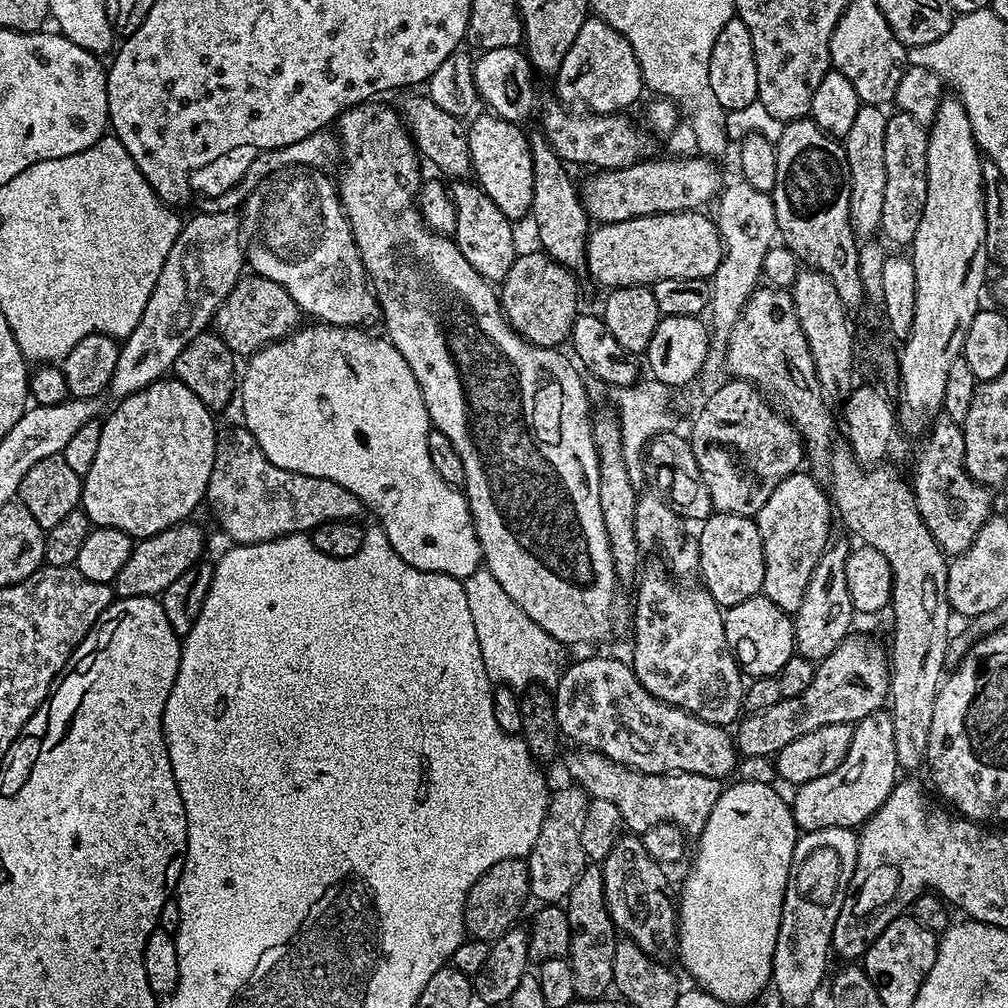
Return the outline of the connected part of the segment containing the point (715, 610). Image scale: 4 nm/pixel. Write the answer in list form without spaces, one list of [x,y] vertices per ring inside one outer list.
[[[663,563],[643,565],[635,585],[632,669],[654,698],[678,706],[702,722],[735,725],[744,708],[746,680],[726,642],[724,612],[703,586],[683,588],[680,584]]]

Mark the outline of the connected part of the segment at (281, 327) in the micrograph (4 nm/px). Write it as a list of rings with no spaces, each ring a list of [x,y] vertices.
[[[244,274],[216,312],[214,331],[237,357],[247,358],[267,344],[291,336],[301,324],[300,307],[290,294],[286,294],[286,290],[282,290],[282,286],[278,286],[278,282],[270,282],[270,278],[255,274]]]

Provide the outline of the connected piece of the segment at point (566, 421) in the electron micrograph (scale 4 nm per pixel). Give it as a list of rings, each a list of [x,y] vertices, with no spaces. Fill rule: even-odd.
[[[365,102],[362,104],[355,104],[352,108],[347,108],[338,119],[335,121],[334,128],[338,133],[338,144],[342,149],[342,156],[344,152],[344,160],[348,165],[344,168],[344,173],[341,174],[340,180],[338,179],[338,195],[340,197],[340,205],[344,207],[344,217],[348,220],[349,226],[352,227],[352,237],[354,242],[358,246],[360,251],[360,257],[364,263],[364,269],[368,272],[368,283],[371,291],[375,293],[376,303],[378,305],[379,315],[384,316],[384,328],[386,331],[386,338],[392,345],[398,350],[398,354],[402,354],[402,358],[406,358],[406,366],[410,366],[410,370],[414,370],[414,378],[418,378],[418,386],[422,390],[422,398],[426,402],[426,410],[428,411],[428,418],[431,427],[435,431],[446,434],[446,438],[450,438],[450,442],[454,442],[454,450],[458,450],[458,458],[462,458],[462,470],[464,471],[464,482],[462,491],[465,496],[468,497],[468,509],[472,512],[472,520],[476,524],[476,533],[478,534],[478,542],[480,543],[480,554],[482,557],[482,564],[490,574],[497,579],[497,582],[502,589],[506,590],[510,598],[517,603],[517,606],[526,612],[530,618],[546,630],[547,634],[550,634],[557,640],[558,643],[563,646],[570,646],[570,644],[580,644],[583,640],[604,640],[612,632],[612,619],[616,616],[616,588],[618,589],[618,581],[616,579],[616,571],[614,570],[614,558],[610,554],[610,540],[606,538],[606,522],[602,522],[602,506],[598,503],[598,478],[600,477],[600,459],[596,453],[596,447],[594,446],[594,438],[592,437],[592,422],[593,417],[588,416],[588,401],[590,401],[590,395],[585,388],[585,377],[582,375],[581,369],[577,367],[575,363],[567,355],[563,356],[563,351],[554,348],[539,348],[534,346],[528,340],[523,340],[519,334],[516,333],[513,328],[510,327],[508,321],[505,320],[503,312],[500,310],[500,297],[497,289],[493,287],[489,281],[483,280],[478,274],[478,270],[474,270],[474,266],[470,266],[470,262],[466,262],[466,258],[458,250],[455,239],[449,238],[447,235],[439,232],[432,231],[424,222],[423,216],[414,207],[418,200],[418,193],[422,187],[422,179],[420,180],[420,164],[422,165],[421,157],[418,155],[417,147],[413,143],[413,137],[410,135],[409,130],[402,123],[401,113],[397,111],[395,107],[387,108],[384,104],[376,104],[380,102]]]

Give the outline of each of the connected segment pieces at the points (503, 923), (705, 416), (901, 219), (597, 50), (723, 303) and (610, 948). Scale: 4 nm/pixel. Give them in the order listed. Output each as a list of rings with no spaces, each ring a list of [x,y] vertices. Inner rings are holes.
[[[515,856],[502,862],[494,862],[474,886],[470,886],[470,894],[464,903],[464,931],[473,940],[496,941],[506,935],[517,923],[524,903],[530,900],[528,887],[530,874],[527,859]]]
[[[728,378],[720,388],[711,389],[707,395],[709,395],[708,401],[701,406],[700,413],[697,414],[696,421],[692,424],[692,432],[690,431],[694,458],[698,462],[698,470],[702,470],[702,482],[706,482],[706,490],[710,490],[710,502],[715,511],[755,518],[755,516],[762,510],[762,506],[766,506],[766,498],[770,498],[770,494],[774,494],[774,490],[778,486],[778,482],[782,482],[785,478],[791,476],[793,472],[797,471],[797,469],[805,463],[806,457],[804,455],[804,441],[800,438],[800,431],[798,431],[797,428],[788,421],[787,416],[777,412],[776,409],[768,403],[767,396],[765,396],[760,389],[753,386],[749,380]]]
[[[893,111],[886,122],[886,194],[880,219],[880,232],[889,245],[911,245],[914,234],[918,234],[918,222],[922,222],[922,210],[926,210],[927,149],[928,128],[914,122],[910,114]]]
[[[592,14],[582,22],[578,38],[574,38],[562,66],[554,74],[555,95],[572,106],[585,104],[592,114],[620,114],[645,91],[644,79],[638,58],[618,30],[614,30],[605,20]]]
[[[736,178],[736,181],[723,187],[717,206],[718,214],[715,213],[714,219],[723,242],[724,254],[710,280],[712,301],[708,318],[715,339],[717,336],[722,342],[727,339],[729,330],[734,327],[746,302],[759,285],[763,261],[774,246],[778,230],[771,195],[754,189],[743,178]]]
[[[585,867],[584,873],[578,878],[578,882],[574,882],[566,897],[566,911],[572,931],[566,959],[571,962],[574,970],[574,990],[581,1000],[601,999],[607,993],[604,991],[612,988],[618,933],[608,913],[604,897],[604,873],[599,867]]]

